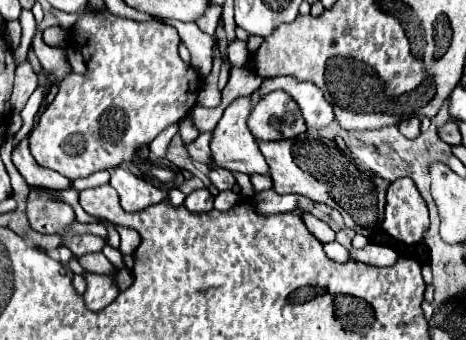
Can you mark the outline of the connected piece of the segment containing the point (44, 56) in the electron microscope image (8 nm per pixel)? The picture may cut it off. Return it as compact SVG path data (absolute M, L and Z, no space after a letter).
M36 32L32 39L34 53L43 67L58 79L63 79L72 68L67 59L67 49L62 47L51 47L44 43L42 34Z

